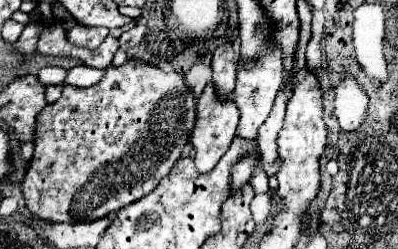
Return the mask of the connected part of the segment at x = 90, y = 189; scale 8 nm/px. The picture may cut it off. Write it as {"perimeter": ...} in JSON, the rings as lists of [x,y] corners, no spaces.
{"perimeter":[[[128,59],[124,65],[120,67],[108,67],[104,77],[92,85],[92,87],[74,87],[74,85],[64,85],[62,89],[62,97],[54,103],[44,107],[38,113],[36,119],[36,129],[34,129],[34,155],[32,155],[32,163],[28,173],[24,175],[22,181],[22,193],[26,199],[26,207],[30,209],[32,215],[36,215],[38,219],[50,221],[50,223],[82,223],[82,221],[96,221],[102,217],[108,217],[110,213],[116,213],[118,209],[122,209],[124,205],[130,205],[132,201],[138,201],[140,197],[148,195],[150,191],[156,189],[156,185],[160,183],[162,177],[166,177],[172,169],[172,165],[180,159],[182,155],[182,147],[188,143],[190,131],[194,127],[196,121],[196,99],[194,93],[190,91],[190,87],[184,83],[184,77],[180,73],[164,73],[158,67],[152,67],[148,63],[140,63],[134,59]]]}

